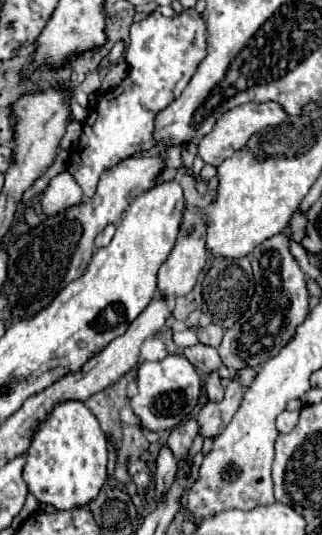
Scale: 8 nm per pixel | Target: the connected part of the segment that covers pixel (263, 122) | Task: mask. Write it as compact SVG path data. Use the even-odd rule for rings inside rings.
M247 102L247 104L241 104L241 106L235 106L231 110L227 110L213 126L213 130L201 138L199 142L199 156L203 158L205 164L211 164L211 166L219 166L225 158L231 158L231 154L235 150L241 150L243 148L243 142L247 142L247 138L251 134L255 134L257 130L263 130L267 126L277 126L281 122L285 122L289 116L287 112L283 110L281 104L277 102L261 102L261 104L255 104L255 102Z

